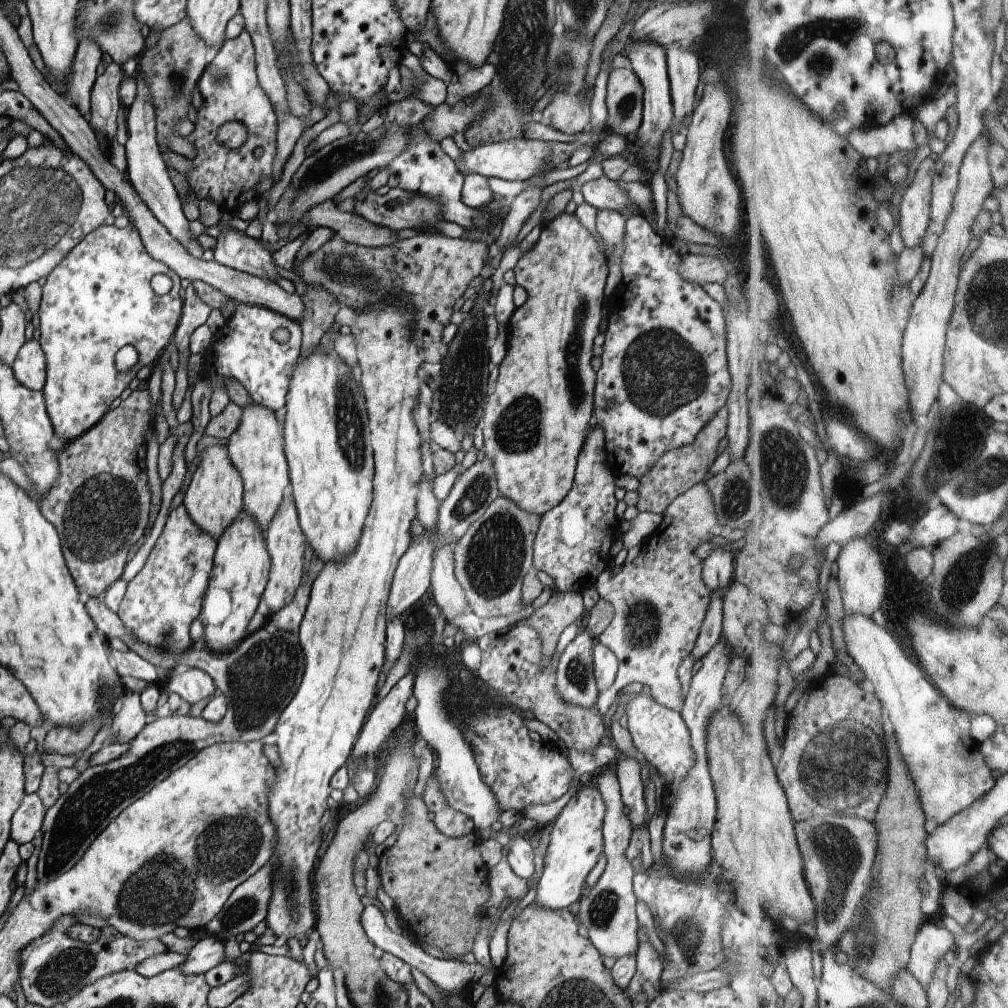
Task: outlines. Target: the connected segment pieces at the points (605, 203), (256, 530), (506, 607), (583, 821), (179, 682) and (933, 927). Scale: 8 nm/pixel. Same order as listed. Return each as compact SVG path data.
M600 177L589 180L581 186L581 192L586 201L598 210L608 209L610 211L618 211L633 206L632 201L622 191L618 185L618 181L613 181L608 177Z
M243 508L217 538L210 580L199 614L206 648L215 653L226 652L248 634L246 626L254 616L265 591L270 565L264 530Z
M499 496L468 530L466 534L454 543L455 575L465 590L470 611L480 618L492 616L508 616L520 611L525 604L522 600L524 577L533 566L533 542L539 527L541 517L526 512L508 497Z
M585 784L568 800L553 821L550 842L544 857L544 871L534 903L549 909L563 909L576 902L585 890L585 880L603 853L603 820L606 807L595 785Z
M187 667L185 672L166 676L165 681L170 693L176 692L191 705L208 698L215 689L213 678L196 667Z
M931 920L921 928L920 936L913 948L913 959L910 968L917 977L930 987L937 964L948 954L950 948L956 944L956 933L944 925L936 924Z

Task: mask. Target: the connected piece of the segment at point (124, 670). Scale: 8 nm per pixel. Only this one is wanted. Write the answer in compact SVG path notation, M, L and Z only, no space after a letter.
M110 649L110 657L116 672L122 678L131 676L145 680L147 683L159 684L164 679L164 674L157 666L144 660L134 651L120 652Z

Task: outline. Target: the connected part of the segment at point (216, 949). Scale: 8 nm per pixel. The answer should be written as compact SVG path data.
M207 934L205 938L195 942L187 954L187 961L178 968L189 975L202 974L224 960L227 960L225 943Z

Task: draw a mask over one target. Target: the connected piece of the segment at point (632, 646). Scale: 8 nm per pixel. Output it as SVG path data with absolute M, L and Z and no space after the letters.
M704 483L695 484L684 494L677 496L676 500L673 500L668 506L663 513L662 522L648 537L648 540L641 545L640 554L634 558L633 562L621 565L622 570L615 576L611 576L608 584L600 582L598 578L595 588L600 598L612 604L615 614L604 632L595 639L607 646L617 656L619 662L614 684L606 690L599 691L595 704L598 712L606 720L614 709L618 692L632 682L640 682L645 685L647 693L658 704L674 711L682 711L683 688L677 670L695 647L711 595L703 581L703 559L695 552L698 548L704 547L706 542L710 542L707 540L720 534L727 534L727 532L718 522L711 492Z

